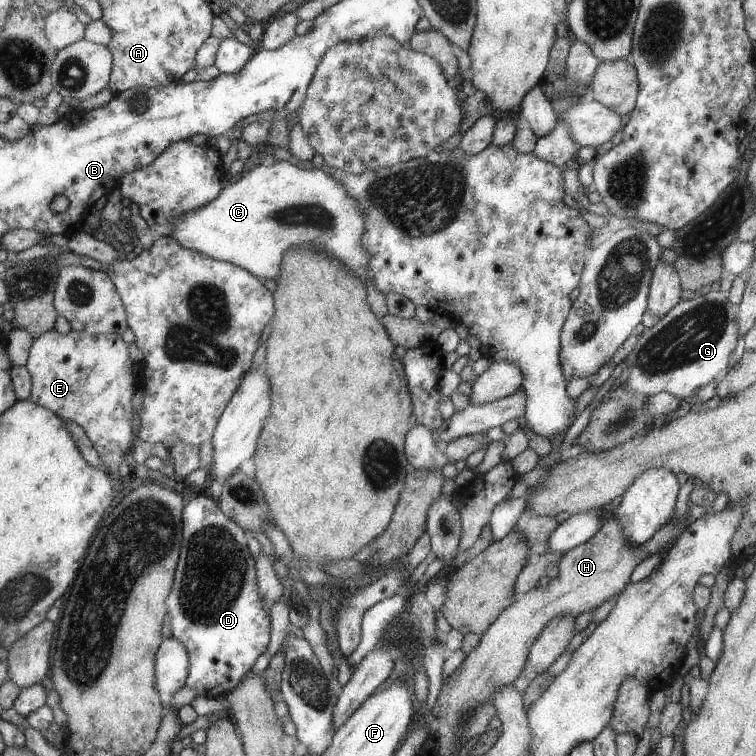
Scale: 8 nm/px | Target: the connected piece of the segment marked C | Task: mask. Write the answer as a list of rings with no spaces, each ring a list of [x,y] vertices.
[[[256,160],[255,166],[219,192],[213,200],[203,204],[197,210],[177,214],[171,220],[169,236],[182,248],[199,252],[219,262],[227,262],[241,269],[246,269],[252,276],[261,280],[275,278],[282,263],[283,252],[293,244],[311,242],[319,246],[327,256],[343,262],[343,266],[357,276],[362,277],[367,268],[369,255],[361,250],[359,238],[363,234],[363,210],[355,200],[345,192],[339,181],[322,171],[317,164],[312,170],[297,168],[293,162],[275,161],[272,166],[265,167]]]

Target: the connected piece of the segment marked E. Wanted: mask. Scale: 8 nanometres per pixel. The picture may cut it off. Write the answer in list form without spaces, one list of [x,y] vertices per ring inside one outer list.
[[[54,329],[43,332],[31,342],[25,368],[31,377],[31,390],[28,399],[33,404],[50,409],[63,421],[70,421],[80,426],[93,449],[97,452],[103,464],[107,464],[107,471],[115,472],[119,462],[127,458],[131,452],[133,442],[133,374],[131,374],[131,360],[127,356],[127,344],[120,335],[99,334],[87,336],[87,333],[70,330],[67,334],[59,334]]]

